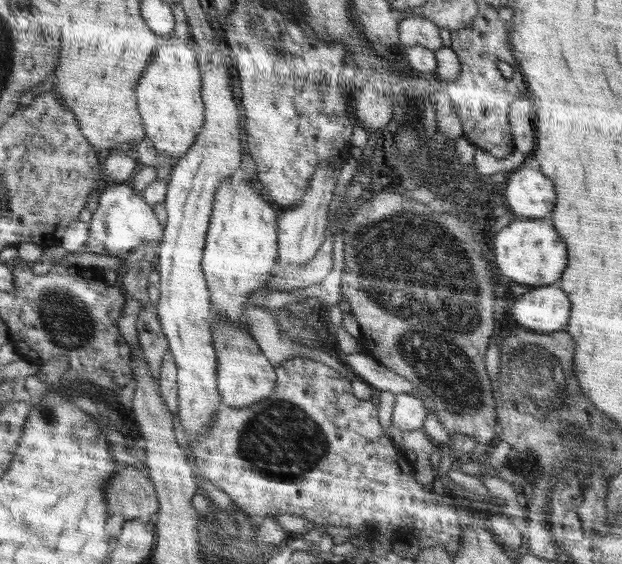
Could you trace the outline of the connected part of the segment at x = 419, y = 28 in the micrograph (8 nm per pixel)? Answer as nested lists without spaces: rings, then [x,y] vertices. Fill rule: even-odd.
[[[419,16],[399,22],[398,39],[405,47],[419,45],[433,52],[442,47],[440,27]]]

